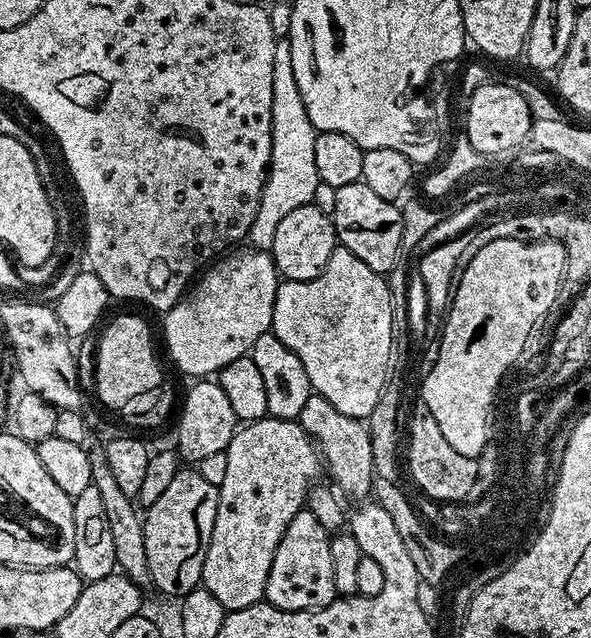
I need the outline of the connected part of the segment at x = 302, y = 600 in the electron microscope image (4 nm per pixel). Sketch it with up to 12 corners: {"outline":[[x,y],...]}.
{"outline":[[302,509],[286,525],[264,599],[318,611],[337,599],[332,535]]}

